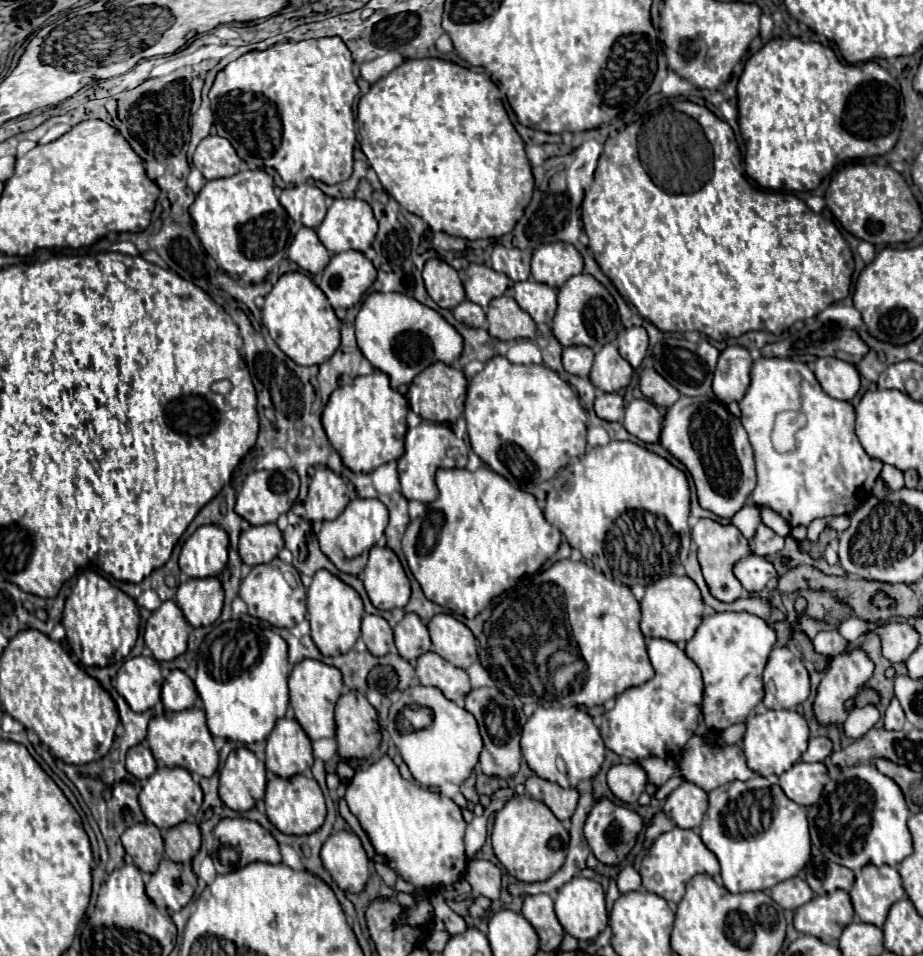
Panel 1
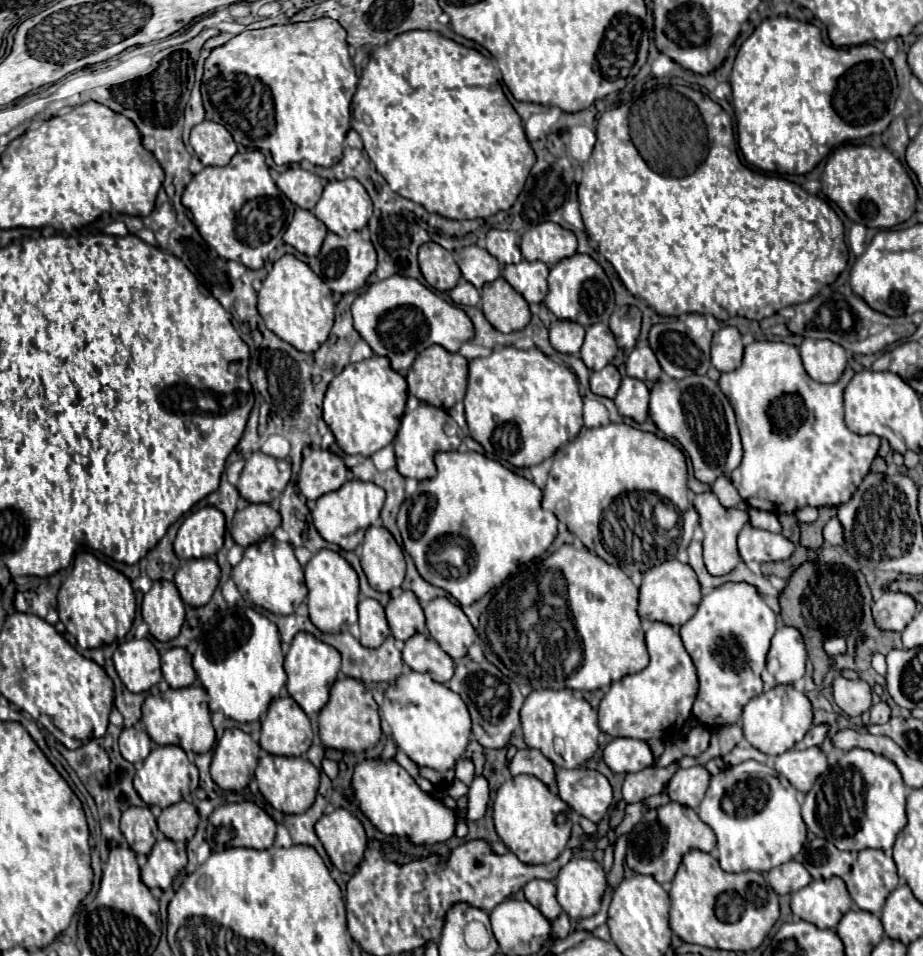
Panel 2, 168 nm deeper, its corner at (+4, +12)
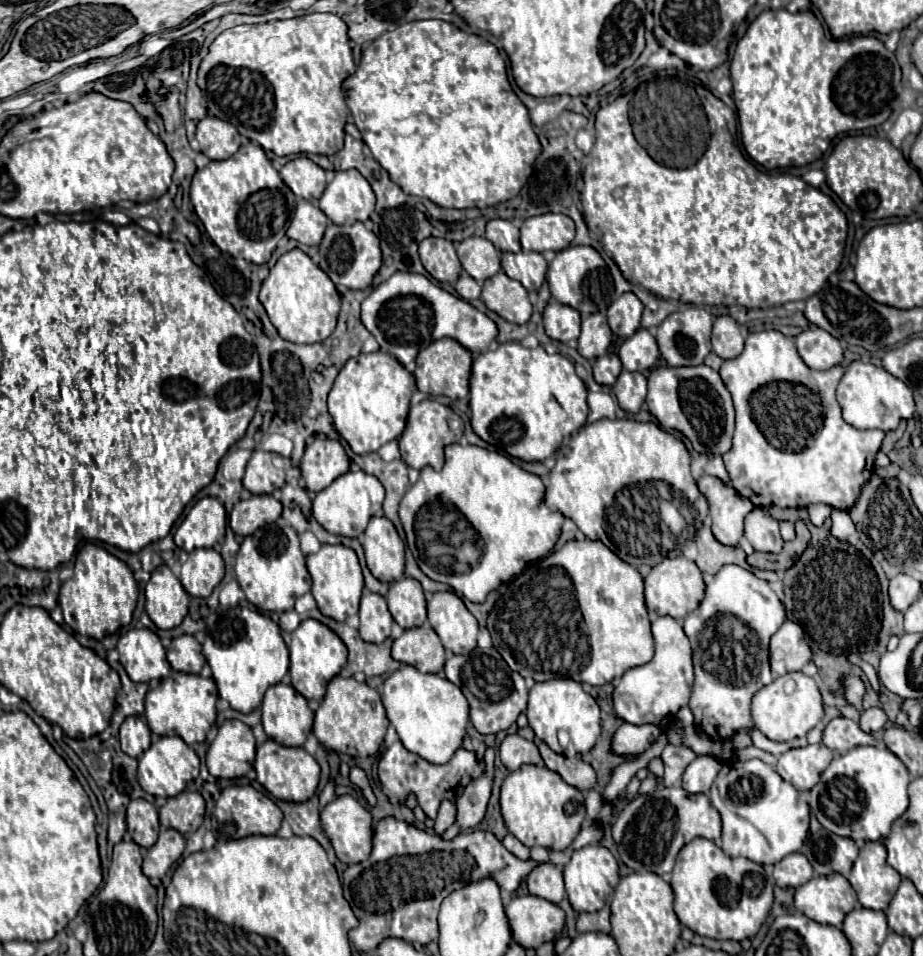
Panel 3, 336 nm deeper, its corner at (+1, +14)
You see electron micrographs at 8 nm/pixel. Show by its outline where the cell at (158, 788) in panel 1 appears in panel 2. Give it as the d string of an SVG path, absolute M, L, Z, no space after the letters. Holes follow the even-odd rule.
M158 746L142 762L134 776L134 788L148 806L168 808L180 800L188 800L198 788L198 768L186 758L180 746Z

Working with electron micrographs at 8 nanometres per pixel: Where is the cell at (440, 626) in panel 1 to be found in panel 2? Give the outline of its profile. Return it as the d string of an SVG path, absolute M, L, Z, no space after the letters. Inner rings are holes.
M436 598L424 608L424 614L426 628L440 648L454 660L462 658L476 638L474 628L462 608L452 604L448 598Z

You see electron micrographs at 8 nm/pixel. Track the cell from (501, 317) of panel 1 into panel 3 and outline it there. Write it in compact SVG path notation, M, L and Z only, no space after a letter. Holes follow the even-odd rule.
M503 270L487 278L481 290L481 300L489 310L513 324L525 324L531 318L531 302L521 282L509 278Z

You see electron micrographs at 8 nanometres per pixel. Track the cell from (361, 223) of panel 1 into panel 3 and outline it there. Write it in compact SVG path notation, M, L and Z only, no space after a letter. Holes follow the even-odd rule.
M351 168L335 172L319 198L319 208L335 224L365 222L375 210L375 194L359 170Z

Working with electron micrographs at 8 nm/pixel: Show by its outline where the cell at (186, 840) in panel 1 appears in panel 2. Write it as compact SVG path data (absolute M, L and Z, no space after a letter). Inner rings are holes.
M178 802L170 808L164 808L158 818L158 828L168 840L188 842L192 840L198 826L198 812L194 804Z

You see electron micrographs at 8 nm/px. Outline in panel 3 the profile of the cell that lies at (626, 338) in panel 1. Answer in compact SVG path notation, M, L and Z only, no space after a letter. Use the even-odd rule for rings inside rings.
M633 292L621 294L607 310L607 318L613 334L619 338L631 336L641 324L641 314L643 314L641 300Z

